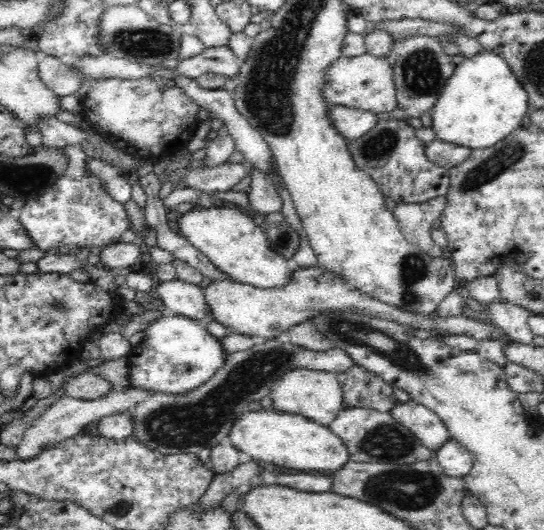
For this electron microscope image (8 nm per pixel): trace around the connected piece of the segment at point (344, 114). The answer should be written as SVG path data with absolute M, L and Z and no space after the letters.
M332 105L331 116L337 132L350 141L363 137L377 125L377 114L356 107Z

